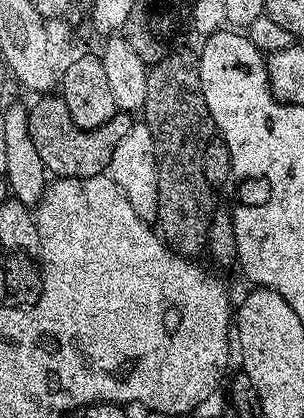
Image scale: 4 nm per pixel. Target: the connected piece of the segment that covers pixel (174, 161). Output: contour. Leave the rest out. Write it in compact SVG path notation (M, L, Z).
M172 50L165 59L161 62L157 62L156 64L150 65L147 70L147 86L145 89L145 106L143 107L141 113L142 123L147 124L149 126L149 134L153 134L153 150L155 151L155 161L157 162L157 214L155 215L154 223L157 225L157 231L163 241L164 244L167 245L168 248L171 249L172 252L178 252L180 256L185 256L188 258L198 257L198 252L201 253L206 249L207 246L207 231L211 228L211 220L216 214L217 205L215 205L215 196L216 193L209 186L209 182L205 182L205 173L201 171L201 154L205 150L205 146L213 139L213 125L211 122L211 115L209 114L209 106L205 106L205 98L203 97L203 91L201 90L201 78L199 77L199 61L197 59L196 53L192 52L179 52L180 50Z

